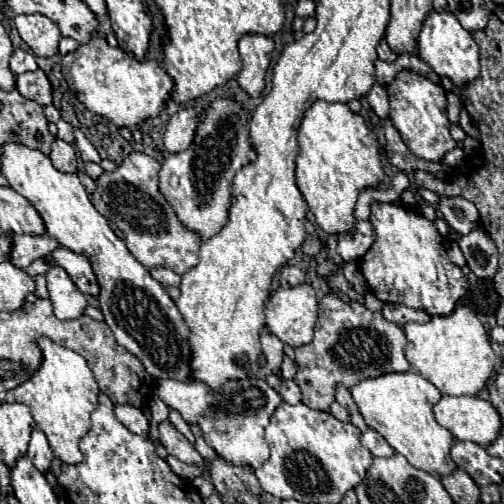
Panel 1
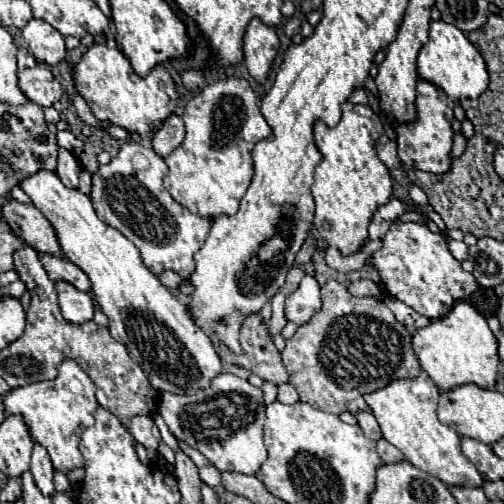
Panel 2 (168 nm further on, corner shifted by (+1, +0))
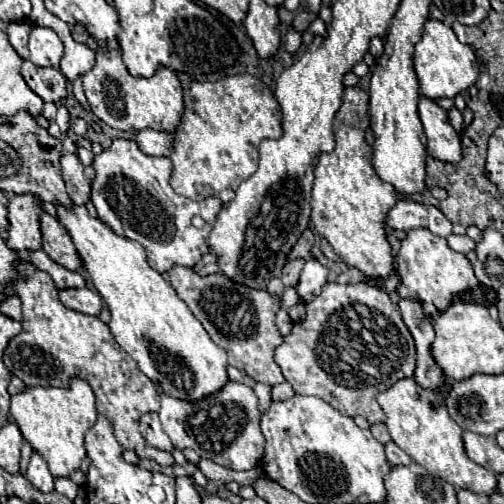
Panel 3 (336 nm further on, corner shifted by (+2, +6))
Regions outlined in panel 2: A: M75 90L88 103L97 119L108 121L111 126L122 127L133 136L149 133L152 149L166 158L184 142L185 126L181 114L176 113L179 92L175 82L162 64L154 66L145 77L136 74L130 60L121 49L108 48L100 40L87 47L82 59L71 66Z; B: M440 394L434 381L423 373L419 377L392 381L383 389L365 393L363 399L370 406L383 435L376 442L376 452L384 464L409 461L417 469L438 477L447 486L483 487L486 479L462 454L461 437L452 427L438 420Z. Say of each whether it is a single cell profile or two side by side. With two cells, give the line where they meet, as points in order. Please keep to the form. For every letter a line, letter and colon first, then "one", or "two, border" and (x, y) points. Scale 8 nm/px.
A: two, border (175, 113), (170, 114), (151, 135)
B: two, border (382, 438), (393, 444), (403, 454), (404, 459)

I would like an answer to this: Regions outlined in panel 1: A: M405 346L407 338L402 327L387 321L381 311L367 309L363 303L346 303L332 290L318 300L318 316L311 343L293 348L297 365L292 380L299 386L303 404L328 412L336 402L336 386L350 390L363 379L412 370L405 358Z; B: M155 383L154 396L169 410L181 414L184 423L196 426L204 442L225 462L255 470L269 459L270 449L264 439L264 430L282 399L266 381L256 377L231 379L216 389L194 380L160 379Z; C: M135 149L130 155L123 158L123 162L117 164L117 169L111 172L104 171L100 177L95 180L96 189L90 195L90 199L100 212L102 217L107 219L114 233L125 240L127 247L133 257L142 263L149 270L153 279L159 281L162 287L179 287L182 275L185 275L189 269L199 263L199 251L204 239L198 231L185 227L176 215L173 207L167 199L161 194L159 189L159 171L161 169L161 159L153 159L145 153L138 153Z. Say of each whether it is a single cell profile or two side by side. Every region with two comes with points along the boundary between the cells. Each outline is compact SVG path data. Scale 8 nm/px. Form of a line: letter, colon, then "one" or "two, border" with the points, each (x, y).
A: one
B: one
C: two, border (148, 269), (162, 266), (174, 270), (181, 276)

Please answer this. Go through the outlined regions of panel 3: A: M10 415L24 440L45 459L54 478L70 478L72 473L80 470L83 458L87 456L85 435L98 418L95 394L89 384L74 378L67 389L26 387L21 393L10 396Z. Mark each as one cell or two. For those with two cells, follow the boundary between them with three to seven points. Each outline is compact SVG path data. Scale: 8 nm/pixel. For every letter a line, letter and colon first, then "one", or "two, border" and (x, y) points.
A: one

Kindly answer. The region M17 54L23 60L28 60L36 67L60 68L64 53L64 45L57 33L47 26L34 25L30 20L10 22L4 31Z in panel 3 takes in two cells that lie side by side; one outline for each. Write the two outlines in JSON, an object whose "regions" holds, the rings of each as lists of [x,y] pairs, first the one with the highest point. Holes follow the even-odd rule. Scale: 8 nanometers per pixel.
{"regions":[[[[30,20],[10,22],[7,31],[4,31],[17,54],[23,60],[29,60],[30,51],[28,48],[29,32],[33,30],[34,23]]],[[[33,26],[29,32],[28,48],[31,61],[36,67],[60,68],[64,45],[57,33],[47,26]]]]}

